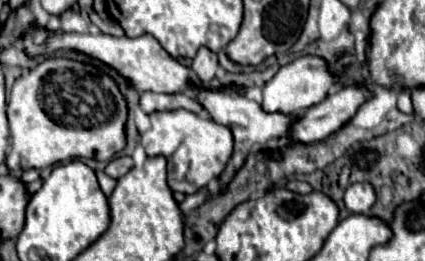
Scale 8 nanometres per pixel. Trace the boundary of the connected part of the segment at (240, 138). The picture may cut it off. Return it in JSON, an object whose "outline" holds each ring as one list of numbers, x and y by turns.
{"outline":[[195,84,195,92,199,94,201,98,201,104,205,108,205,112,217,122,217,124,223,124,227,126,231,132,233,132,233,138,235,138,235,152,233,152,233,158,229,160,227,164,227,170,221,174,219,178,219,188,221,192,227,190,233,174,243,166,243,160,247,158,247,154,251,152,253,146,263,146,267,144,269,140,273,138,283,138,289,134,291,126,295,124,295,116,293,114,283,114,283,112,265,112,261,108,261,104,245,98,243,94,235,94,235,92,225,92,225,90,207,90,203,84]]}

